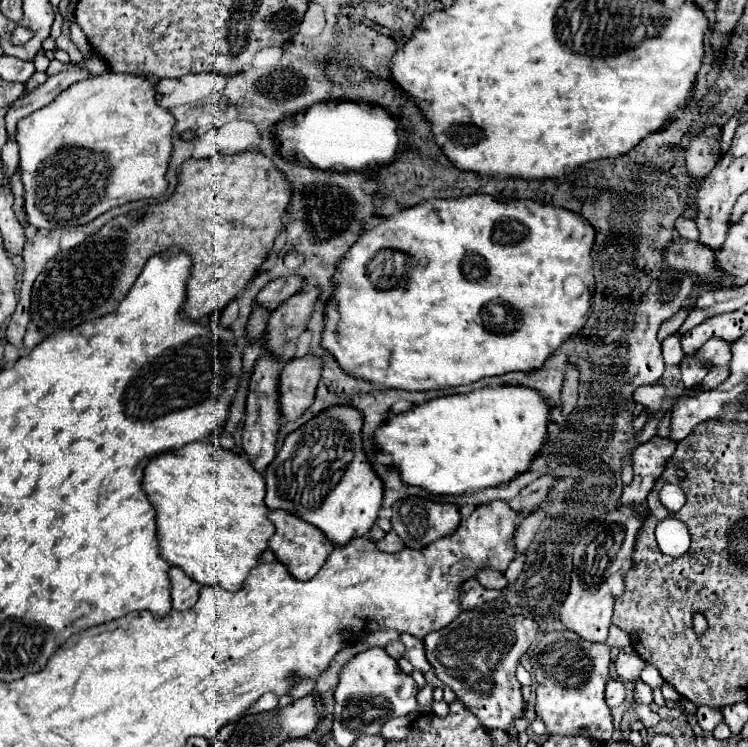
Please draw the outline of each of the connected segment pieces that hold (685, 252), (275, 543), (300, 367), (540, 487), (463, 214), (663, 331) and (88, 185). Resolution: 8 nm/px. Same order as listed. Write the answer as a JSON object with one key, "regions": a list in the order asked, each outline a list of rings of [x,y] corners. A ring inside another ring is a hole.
{"regions":[[[[688,239],[672,241],[664,257],[666,257],[666,265],[696,275],[696,283],[692,287],[692,293],[686,305],[690,307],[688,311],[694,309],[696,291],[704,285],[704,281],[710,285],[710,291],[732,287],[732,275],[724,275],[724,271],[720,271],[716,265],[714,251],[710,247],[704,247],[698,241],[688,241]]],[[[276,509],[276,511],[270,511],[268,517],[270,517],[272,523],[276,525],[276,533],[274,533],[274,535],[270,537],[270,541],[268,541],[270,549],[274,551],[274,555],[276,555],[282,563],[286,563],[288,571],[290,571],[296,579],[300,579],[300,581],[312,579],[312,577],[322,569],[322,565],[326,563],[328,555],[332,553],[332,549],[334,549],[332,541],[330,541],[318,527],[312,527],[310,523],[304,523],[302,519],[298,519],[296,515],[292,515],[292,513],[288,513],[288,511]]],[[[314,353],[294,357],[282,365],[280,411],[284,419],[298,419],[314,401],[314,391],[322,375],[322,359]]],[[[542,475],[540,479],[536,479],[528,487],[524,487],[520,493],[520,511],[522,513],[536,511],[538,505],[548,497],[548,491],[554,487],[556,479],[558,477],[554,477],[554,475]]],[[[470,195],[458,199],[428,199],[410,209],[404,209],[392,217],[386,217],[380,225],[360,235],[354,247],[340,261],[340,269],[334,275],[334,295],[328,301],[326,309],[326,327],[322,335],[322,347],[328,349],[340,367],[354,377],[368,379],[376,387],[394,387],[406,391],[430,391],[430,389],[446,389],[456,385],[468,385],[484,377],[504,375],[510,371],[534,371],[542,367],[554,351],[578,335],[588,321],[590,305],[596,293],[594,285],[594,269],[592,269],[592,247],[594,247],[596,231],[594,227],[578,213],[554,207],[542,201],[532,199],[512,199],[512,201],[496,201],[490,195]],[[394,251],[402,251],[408,255],[408,265],[402,275],[394,275]]],[[[680,309],[672,319],[666,319],[664,323],[662,323],[662,327],[660,327],[660,331],[658,331],[658,339],[662,341],[664,337],[668,337],[668,335],[672,335],[672,333],[676,333],[678,329],[680,329],[680,325],[684,323],[684,319],[686,319],[686,315],[688,315],[688,311],[686,309]]],[[[106,71],[104,75],[98,77],[88,77],[80,83],[74,83],[72,87],[68,87],[68,91],[62,91],[52,103],[48,103],[48,107],[42,107],[34,113],[30,113],[28,117],[24,117],[18,123],[16,129],[16,141],[20,147],[20,167],[24,171],[22,181],[24,181],[24,199],[26,199],[26,215],[28,215],[28,223],[36,229],[74,229],[80,225],[86,225],[90,221],[94,221],[96,217],[100,217],[102,213],[130,203],[130,201],[138,201],[138,199],[146,199],[146,197],[160,197],[166,193],[168,189],[168,165],[170,165],[170,157],[172,157],[172,131],[174,131],[174,115],[170,113],[170,109],[162,107],[158,103],[158,87],[150,81],[148,75],[128,75],[128,73],[114,73],[114,71]]]]}

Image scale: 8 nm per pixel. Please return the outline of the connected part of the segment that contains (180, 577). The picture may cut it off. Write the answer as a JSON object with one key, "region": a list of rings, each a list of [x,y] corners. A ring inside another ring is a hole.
{"region":[[[172,567],[168,575],[172,581],[172,607],[178,611],[194,607],[194,603],[198,601],[200,585],[194,579],[188,579],[188,575],[180,571],[180,567]]]}

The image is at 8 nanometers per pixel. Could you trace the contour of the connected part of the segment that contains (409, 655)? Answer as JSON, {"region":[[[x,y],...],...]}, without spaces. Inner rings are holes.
{"region":[[[402,635],[402,643],[406,645],[404,657],[414,665],[414,669],[418,669],[422,673],[430,671],[430,663],[424,657],[424,643],[412,635]]]}

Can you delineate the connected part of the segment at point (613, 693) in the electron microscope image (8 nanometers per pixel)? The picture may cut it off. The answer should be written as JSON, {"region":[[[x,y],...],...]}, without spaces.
{"region":[[[610,679],[608,681],[608,687],[606,687],[606,703],[610,707],[618,707],[620,703],[624,703],[626,701],[626,695],[628,695],[628,691],[626,691],[626,687],[624,687],[624,683],[620,679]]]}

